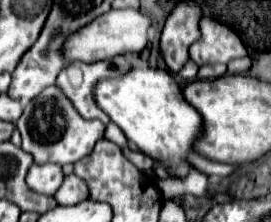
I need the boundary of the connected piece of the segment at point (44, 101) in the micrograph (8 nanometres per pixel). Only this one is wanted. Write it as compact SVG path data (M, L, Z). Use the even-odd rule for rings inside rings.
M49 86L25 106L23 116L19 118L21 148L33 156L35 164L73 164L79 158L87 156L95 142L105 136L105 126L101 120L85 120L77 114L71 102L61 94L57 86Z

